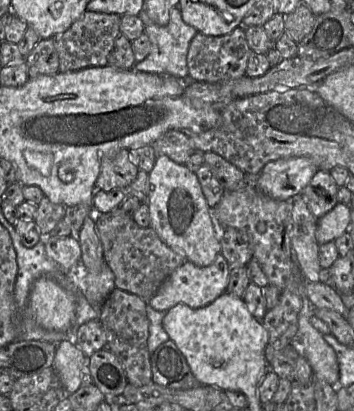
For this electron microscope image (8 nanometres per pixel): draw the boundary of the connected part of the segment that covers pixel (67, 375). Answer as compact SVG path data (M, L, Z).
M63 340L57 344L52 368L59 376L68 395L83 385L88 358L77 345L70 341Z

